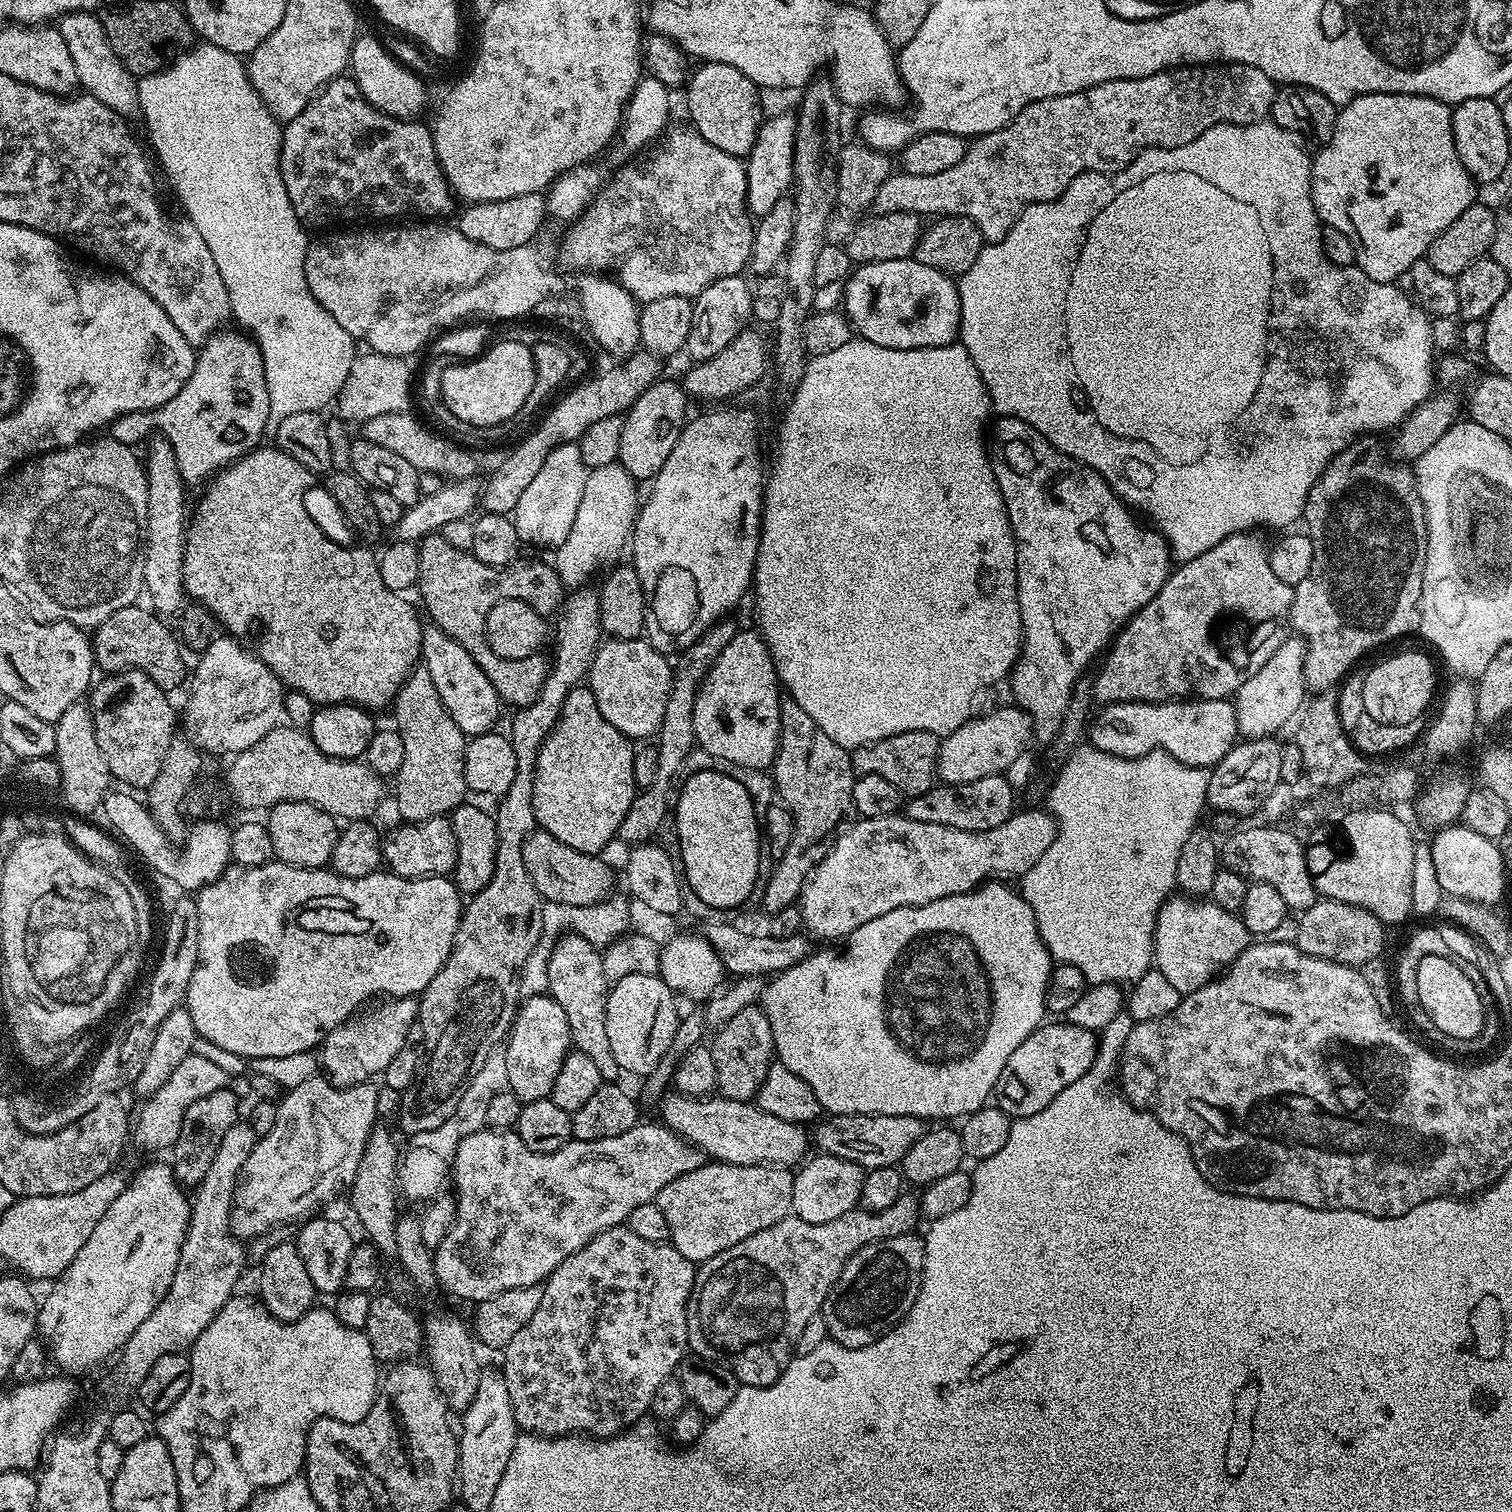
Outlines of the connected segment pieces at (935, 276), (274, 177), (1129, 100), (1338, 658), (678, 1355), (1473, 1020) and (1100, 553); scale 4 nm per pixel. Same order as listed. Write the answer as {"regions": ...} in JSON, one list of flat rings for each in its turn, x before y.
{"regions":[[[914,258,859,265,844,285,842,308,859,339,883,348,941,348,960,334,957,281]],[[207,42,197,43,187,49,176,61,169,63,163,70,155,72,153,76,145,76,139,81,140,109,144,124,148,127,148,134,152,138,152,146,156,150,155,159,164,163,164,172,172,179,180,200,184,203,187,219,202,234,206,246,210,246,210,254,214,254,214,262,218,262,218,274,222,274,222,282,226,282,228,297,232,303,232,316,240,319,245,324,247,331,260,348,264,359,264,373,266,374,266,386,270,398,269,425,275,426,282,422,282,418,290,418,290,414,302,414,303,412,320,412,328,403,339,397,342,386,346,382,346,374,350,374,350,366,356,361,358,355,357,341,353,340,338,322,318,303,310,286,306,282,304,263,310,247,310,240,304,237,305,225,294,214,290,198,286,194,284,179,280,173,280,153,282,151,282,128,277,117,264,105,264,100,254,90,252,79,248,76,245,61,235,52,227,52,218,46]],[[1201,64,1199,66,1181,66,1179,68,1170,68,1166,72,1158,74,1150,74,1142,78,1134,78,1133,80,1111,80,1110,82,1102,82,1096,84,1092,88,1085,88,1083,92,1071,92,1070,94,1062,94,1054,98,1042,98,1038,102,1034,102,1030,106,1026,106,1018,113,1016,119,1012,123,1002,126,993,132,987,132,983,136,975,137,965,147,962,158,958,162,954,162,954,166,950,166,950,170,942,170,942,174,889,174,886,182,882,182,882,186,878,186,876,197,872,200,871,207,877,213,882,212,914,212,921,218,939,218,941,216,965,216,970,218,970,222,974,222,974,226,978,226,978,230,984,235,988,244,999,244,1002,238,1006,238,1008,231,1014,226,1014,222,1021,216,1027,208,1038,202,1046,202,1047,200,1056,200,1066,190,1066,186,1070,186,1070,182,1074,182,1074,178,1081,172,1120,172,1127,168,1141,152,1149,148,1177,148,1186,142,1194,142,1194,138,1198,138,1198,134,1202,134,1212,124,1254,124,1269,115,1273,111,1274,105,1277,103,1276,97,1277,85,1266,74,1262,74,1262,70,1258,70,1249,64]],[[1360,438,1343,448,1334,459,1328,463,1328,468,1314,482,1310,494,1306,498,1306,506,1302,517,1303,523,1308,523,1306,533,1313,542,1314,556,1310,563,1310,572,1306,578,1294,585,1292,593,1292,611,1290,613,1290,625,1297,637,1306,641,1306,655,1304,658,1304,682,1309,689,1316,692,1324,692,1327,688,1335,689,1357,667,1356,660,1360,660,1371,648,1379,644,1388,644,1407,632,1415,633,1420,623,1420,599,1422,598,1422,578,1426,566,1426,542,1428,531,1426,530,1426,518,1424,507,1420,501,1420,495,1416,489,1416,478,1411,467,1400,462,1392,464,1380,464,1380,452,1372,448,1371,439]],[[627,1226,608,1228,598,1235,581,1252,566,1258,544,1281,542,1303,534,1310,534,1318,503,1348,504,1381,510,1390,510,1402,516,1415,516,1427,528,1434,541,1436,567,1436,569,1434,587,1434,593,1438,616,1436,625,1428,631,1428,637,1420,645,1419,658,1386,679,1369,680,1361,685,1359,684,1347,688,1344,688,1299,693,1299,697,1269,693,1261,687,1260,671,1243,655,1244,638,1238]],[[1445,954,1423,958,1418,965,1418,998,1433,1020,1433,1026,1445,1037,1456,1040,1472,1040,1486,1028,1484,1023,1484,1007,1480,1001,1482,992,1476,984,1463,972,1461,965,1452,956]],[[1000,416,996,424,996,456,994,452,994,467,996,481,1008,511,1008,521,1012,527,1012,536,1016,539,1016,585,1018,586,1018,602,1020,603,1020,617,1024,623,1024,634,1019,656,1010,673,1012,680,1012,696,1017,705,1023,708,1029,716,1040,720,1056,720,1060,712,1068,712,1070,697,1081,683,1080,675,1088,668,1088,663,1107,649,1113,643,1114,637,1120,629,1136,615,1140,609,1162,590,1162,586,1169,578,1170,545,1155,527,1143,528,1138,521,1132,520,1133,513,1129,505,1125,504,1115,492,1112,491,1107,480,1094,468,1085,468,1079,460,1053,446,1048,440,1043,440,1032,427,1021,420,1013,420,1011,416]]]}

